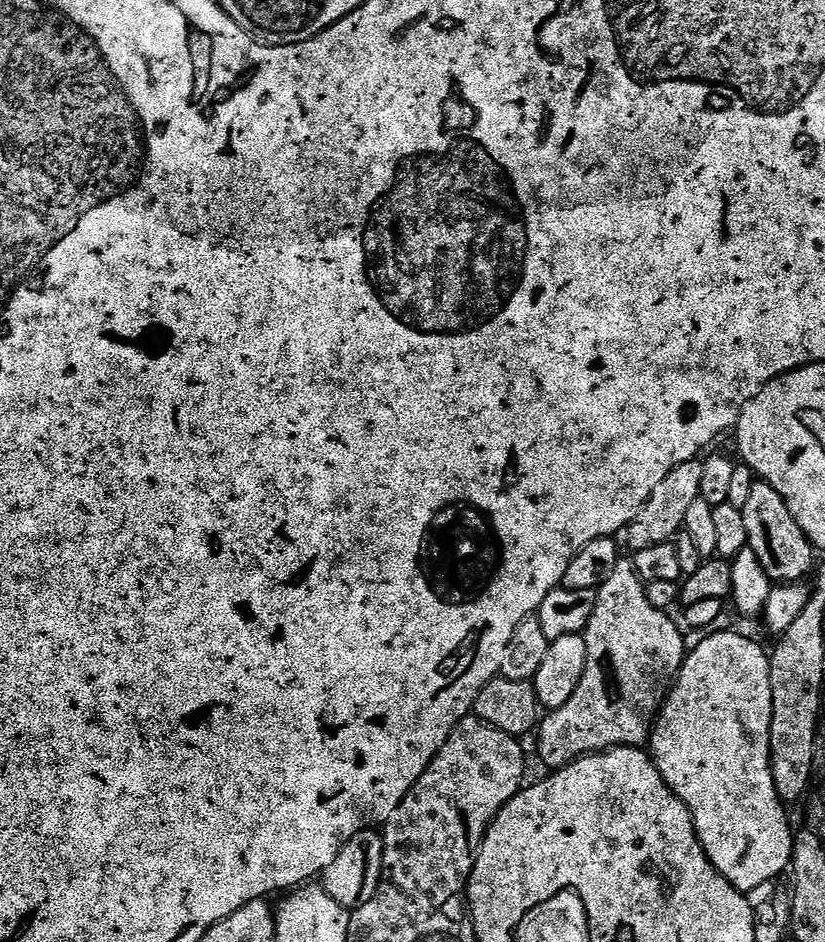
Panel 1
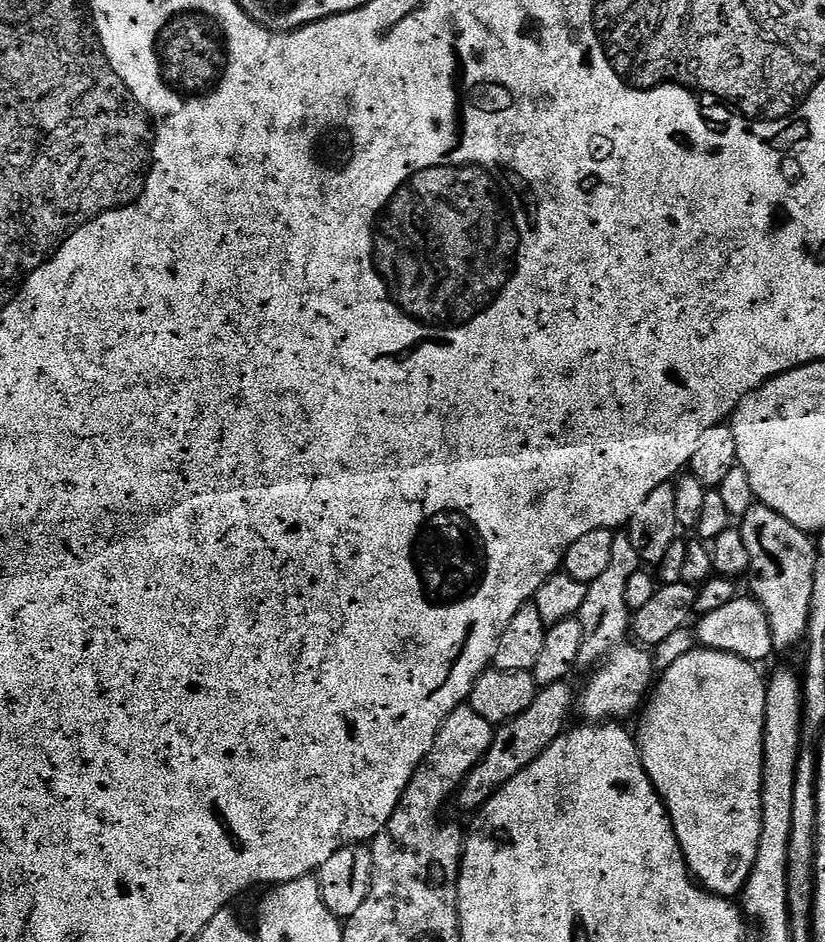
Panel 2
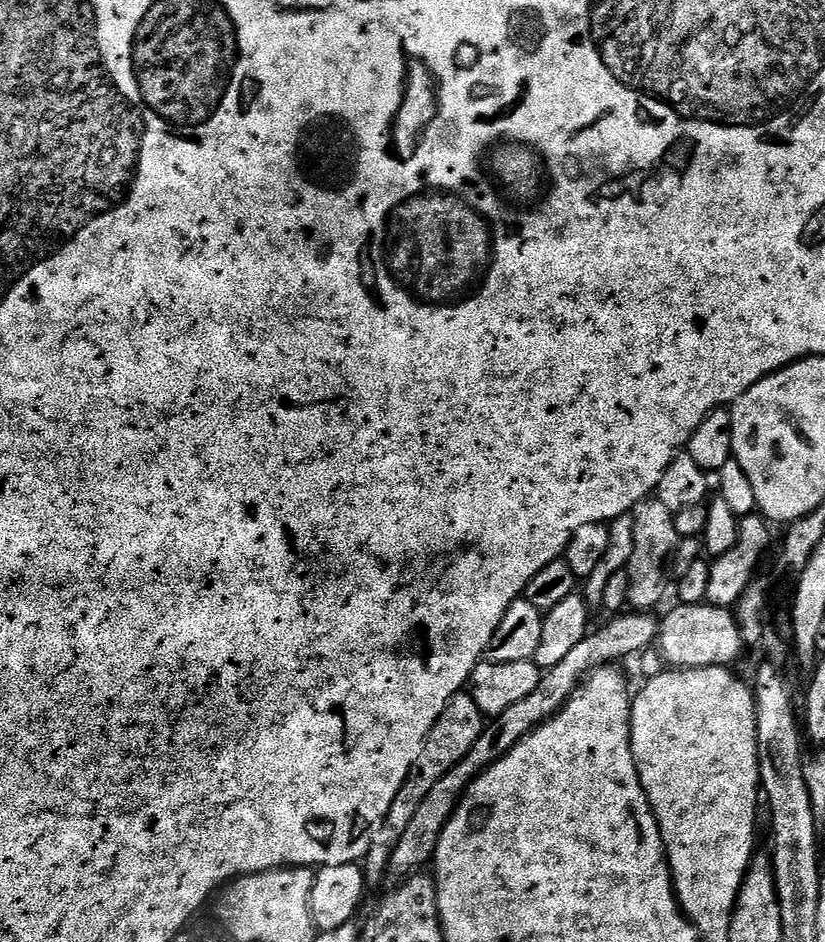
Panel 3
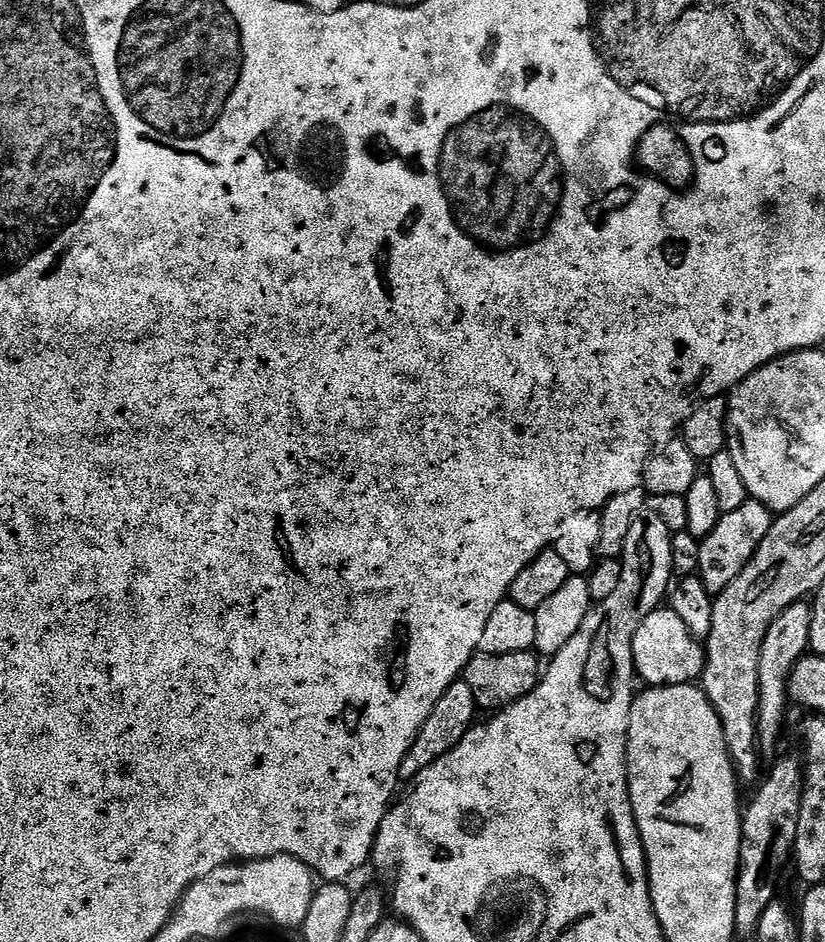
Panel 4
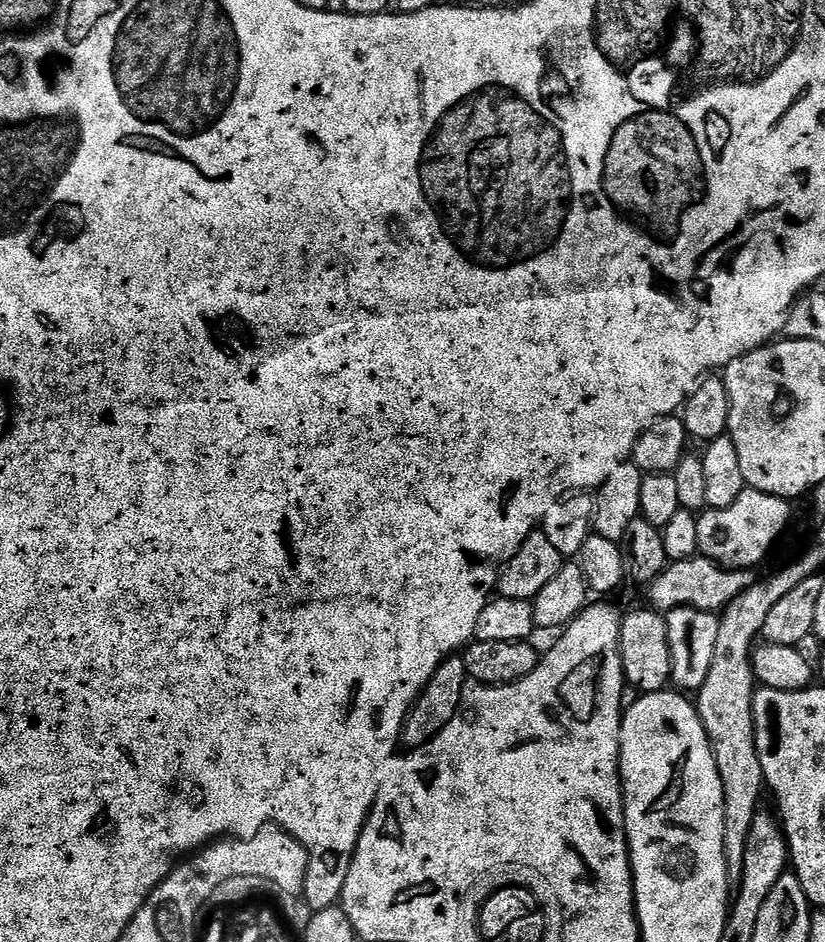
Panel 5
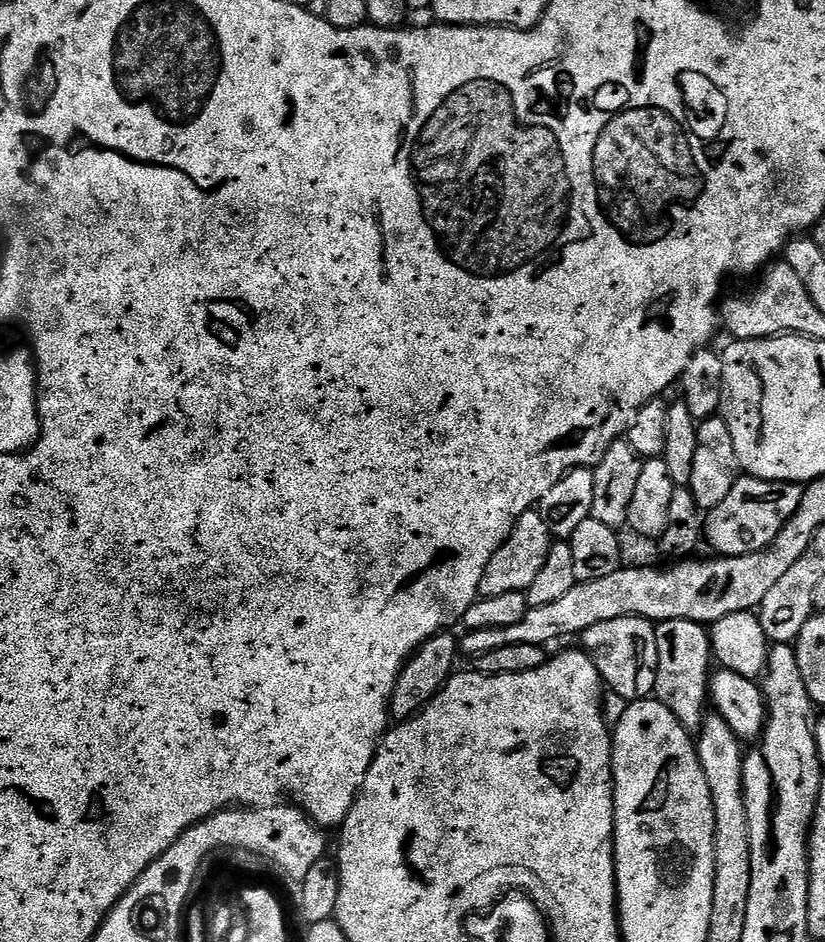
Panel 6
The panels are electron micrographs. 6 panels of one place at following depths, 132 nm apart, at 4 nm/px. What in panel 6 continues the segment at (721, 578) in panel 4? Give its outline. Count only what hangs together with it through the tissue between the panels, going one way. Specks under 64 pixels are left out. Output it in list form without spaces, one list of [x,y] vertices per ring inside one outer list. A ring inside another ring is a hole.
[[[750,475],[737,479],[734,490],[730,490],[730,494],[726,494],[726,498],[707,513],[706,544],[720,556],[754,554],[770,546],[794,510],[798,510],[803,493],[801,485],[787,484],[781,480],[759,480]]]

